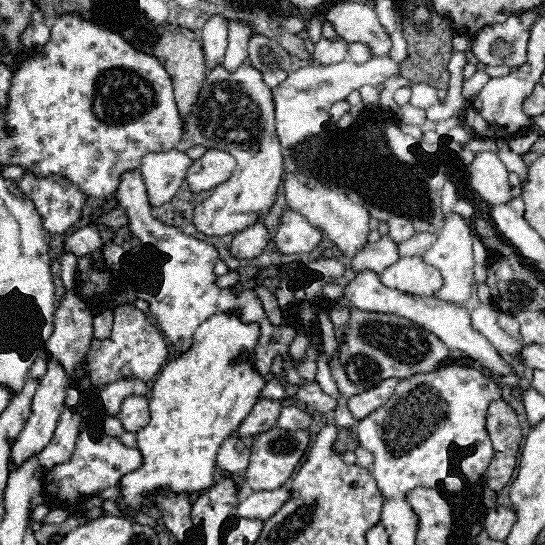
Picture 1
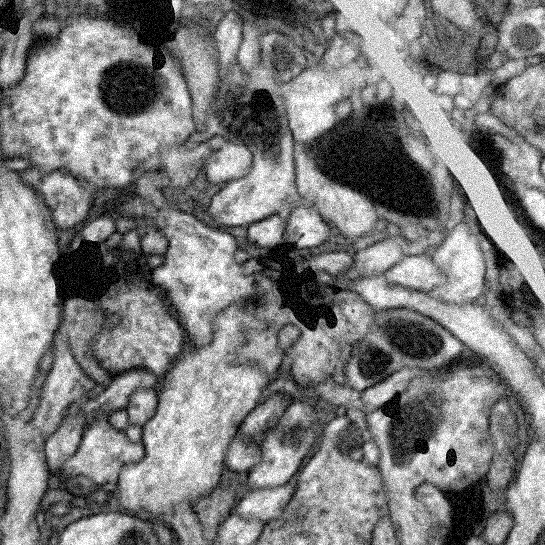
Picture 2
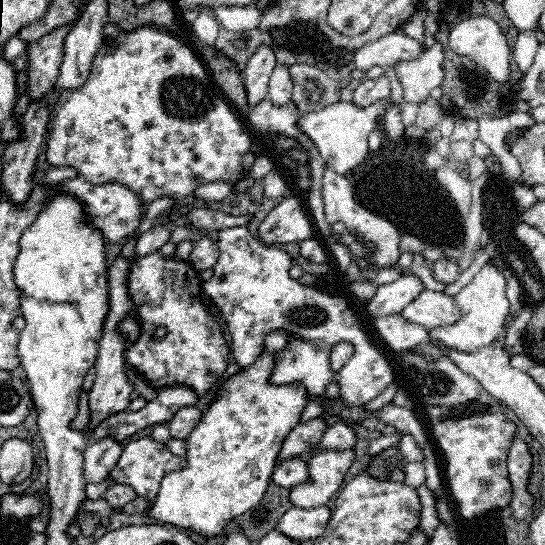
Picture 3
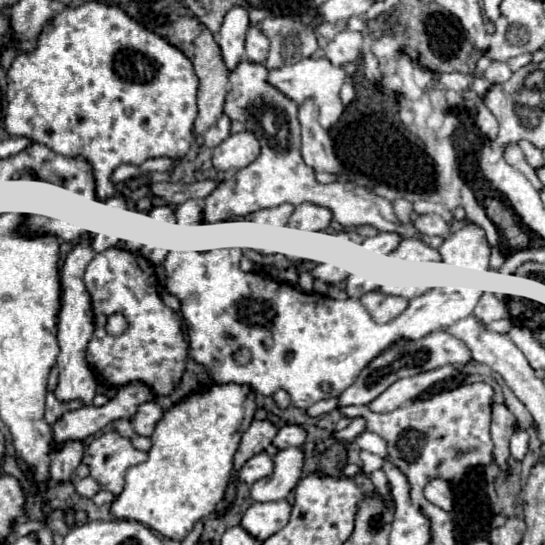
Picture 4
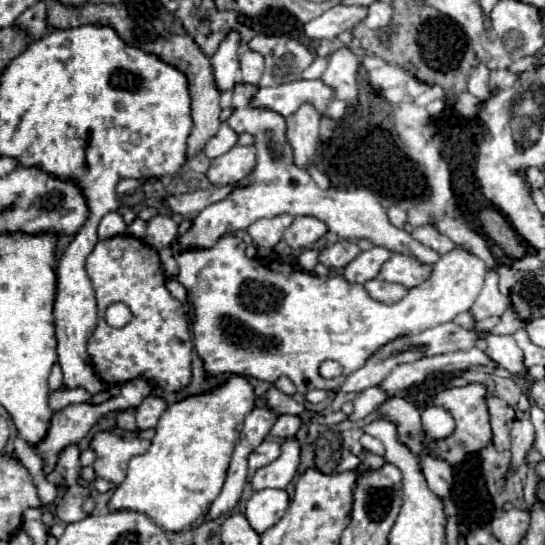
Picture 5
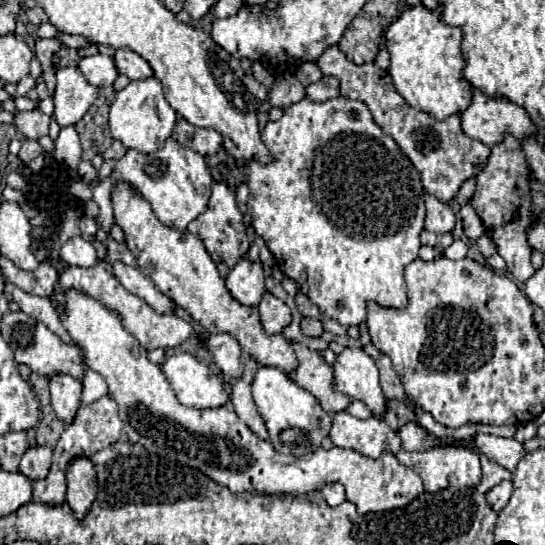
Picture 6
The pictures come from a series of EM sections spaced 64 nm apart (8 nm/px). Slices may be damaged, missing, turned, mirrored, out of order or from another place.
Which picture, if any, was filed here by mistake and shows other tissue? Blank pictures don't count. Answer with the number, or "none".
6

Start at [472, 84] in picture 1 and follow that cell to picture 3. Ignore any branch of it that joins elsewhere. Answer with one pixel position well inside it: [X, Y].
[541, 113]

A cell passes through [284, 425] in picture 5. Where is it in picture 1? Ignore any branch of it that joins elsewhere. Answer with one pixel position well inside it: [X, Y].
[292, 418]

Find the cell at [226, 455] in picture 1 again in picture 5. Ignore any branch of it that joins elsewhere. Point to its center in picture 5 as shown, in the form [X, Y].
[269, 451]

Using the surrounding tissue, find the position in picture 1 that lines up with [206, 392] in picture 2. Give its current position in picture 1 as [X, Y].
[196, 401]

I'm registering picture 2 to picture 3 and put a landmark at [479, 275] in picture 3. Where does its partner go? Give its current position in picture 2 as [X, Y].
[451, 240]

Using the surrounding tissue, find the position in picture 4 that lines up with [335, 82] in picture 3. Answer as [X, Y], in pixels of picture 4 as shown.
[312, 32]

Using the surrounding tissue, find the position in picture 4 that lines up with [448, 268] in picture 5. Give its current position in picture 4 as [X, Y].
[450, 258]

